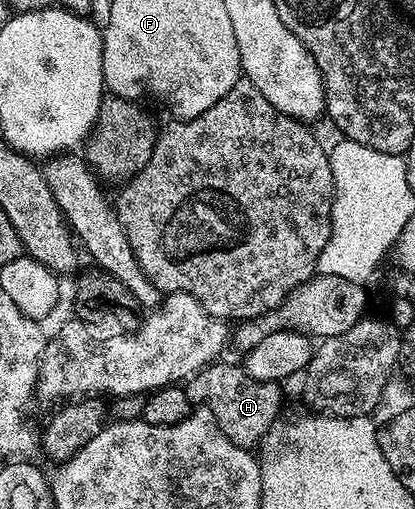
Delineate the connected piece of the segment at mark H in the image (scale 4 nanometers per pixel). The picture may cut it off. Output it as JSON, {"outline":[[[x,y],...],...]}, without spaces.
{"outline":[[[214,361],[208,367],[197,372],[192,379],[188,380],[187,390],[189,392],[190,404],[197,407],[211,409],[211,417],[219,425],[219,429],[228,439],[235,441],[240,447],[256,448],[261,439],[271,429],[271,425],[277,422],[281,411],[281,383],[268,383],[267,381],[255,381],[245,372],[244,366],[232,367],[226,361]]]}

